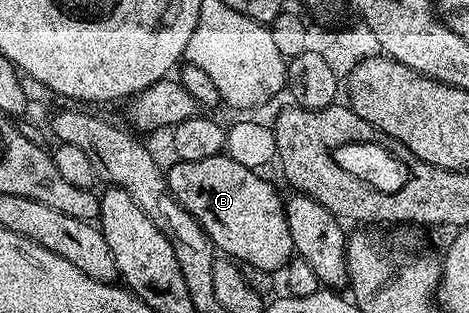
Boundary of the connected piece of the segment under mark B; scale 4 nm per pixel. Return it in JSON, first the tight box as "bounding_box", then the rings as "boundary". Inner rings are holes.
{"bounding_box":[167,154,294,274],"boundary":[[[228,154],[202,160],[177,160],[167,168],[169,190],[175,199],[195,217],[209,235],[214,249],[221,248],[226,257],[241,264],[259,266],[259,270],[277,274],[294,259],[293,239],[289,229],[289,215],[285,213],[285,200],[248,163],[232,160]]]}

